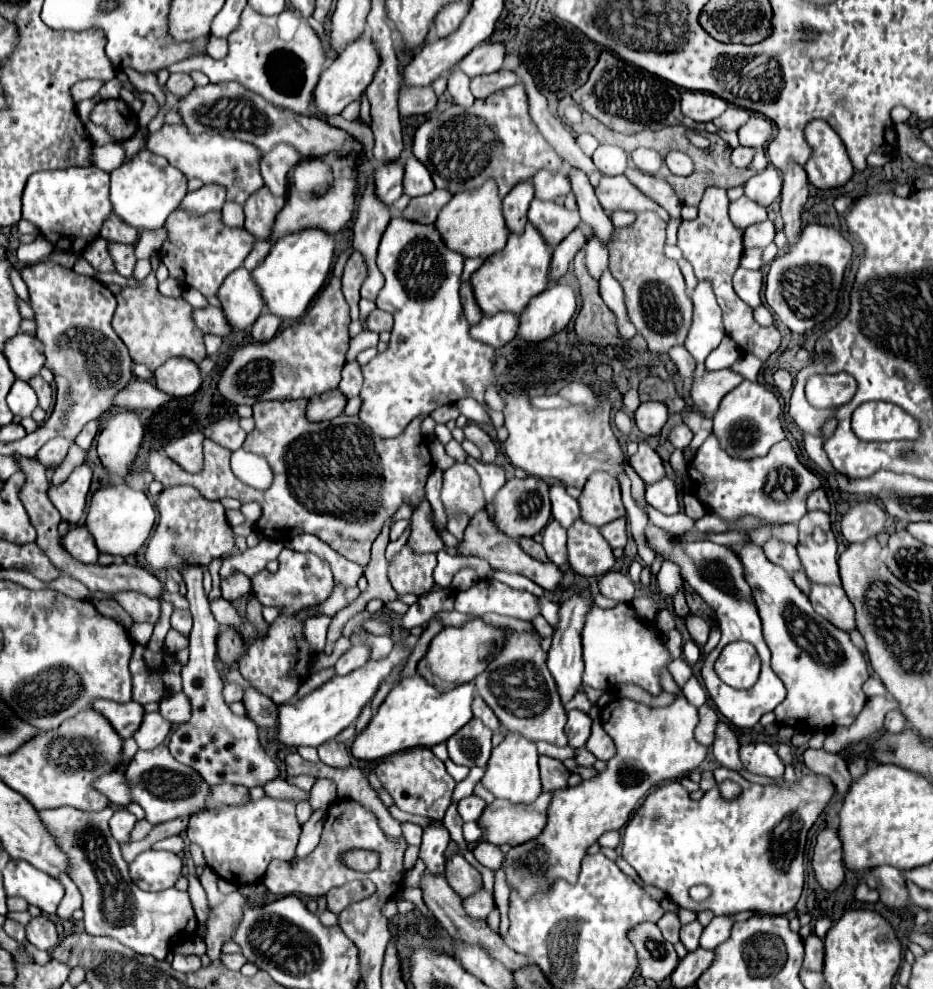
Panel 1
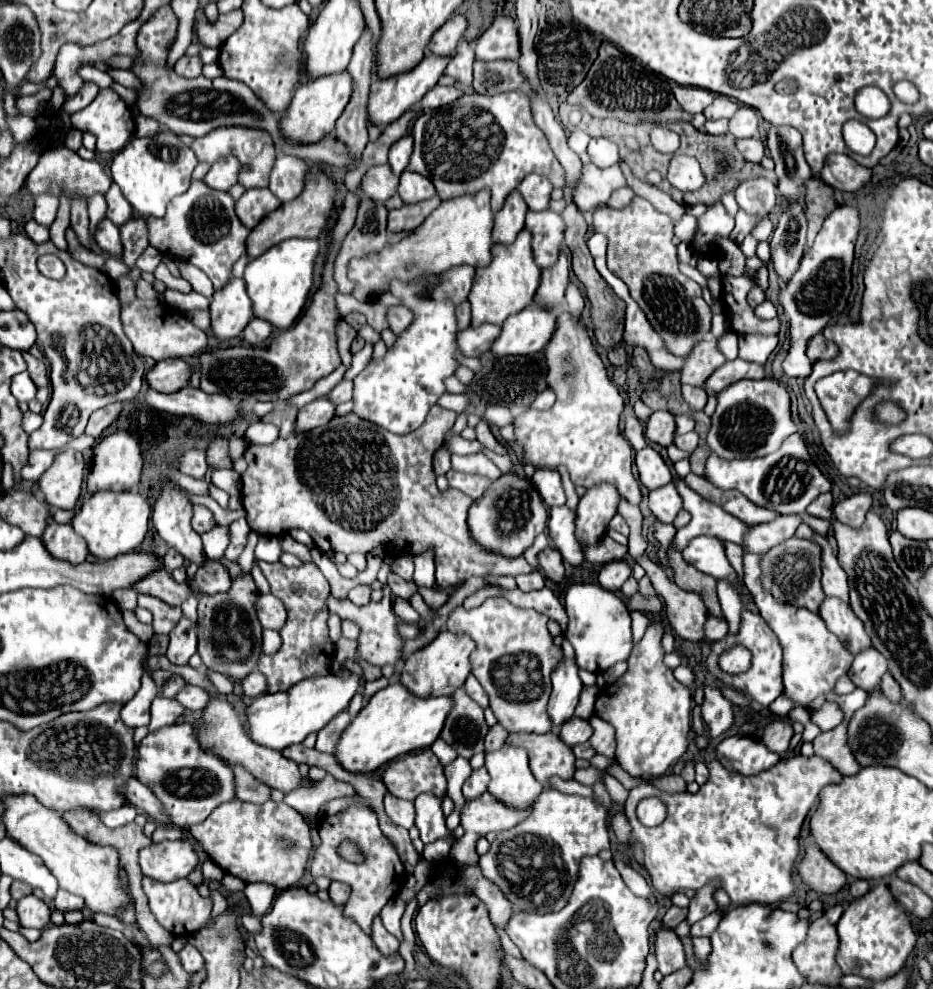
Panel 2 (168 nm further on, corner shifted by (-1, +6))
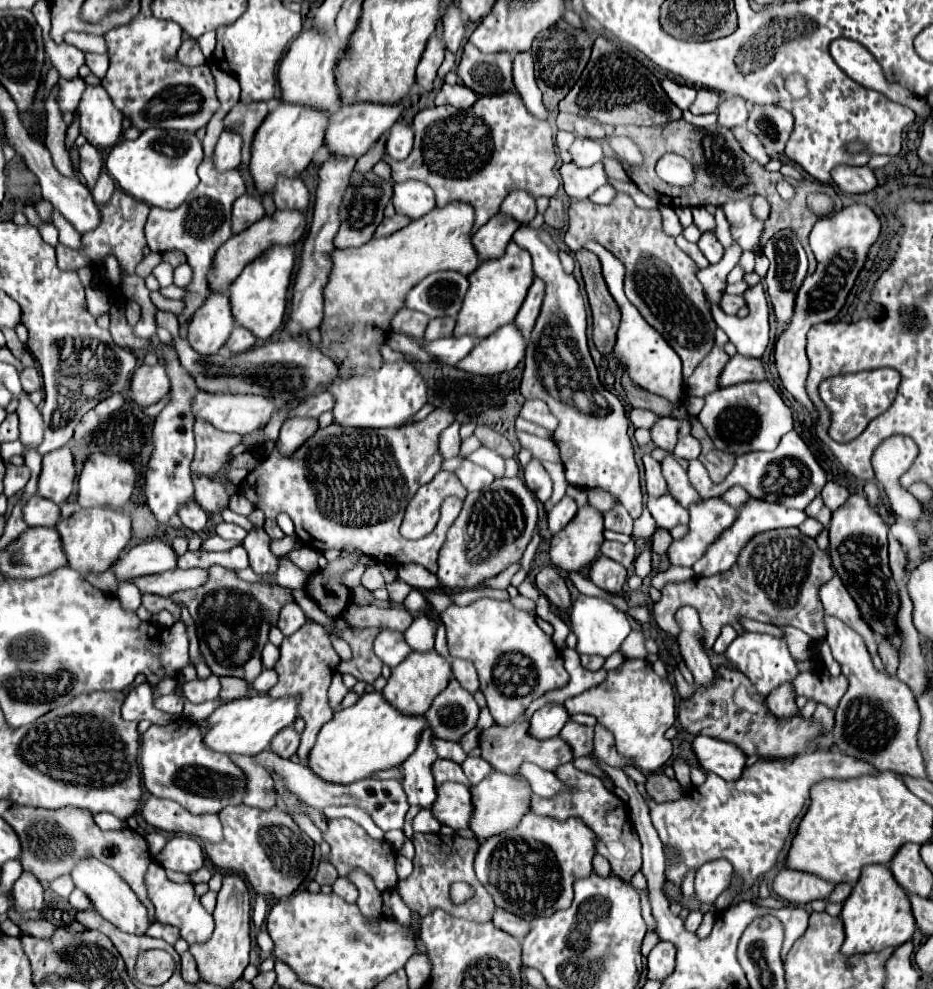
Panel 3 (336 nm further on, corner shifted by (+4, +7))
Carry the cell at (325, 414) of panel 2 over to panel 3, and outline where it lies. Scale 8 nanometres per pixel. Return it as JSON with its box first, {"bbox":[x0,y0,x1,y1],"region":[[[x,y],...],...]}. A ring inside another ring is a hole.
{"bbox":[277,419,317,453],"region":[[[287,419],[281,427],[277,447],[281,453],[293,453],[297,445],[303,445],[317,431],[317,419]]]}

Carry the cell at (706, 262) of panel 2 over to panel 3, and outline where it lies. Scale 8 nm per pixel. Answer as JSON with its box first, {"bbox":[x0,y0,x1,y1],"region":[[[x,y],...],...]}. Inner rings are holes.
{"bbox":[697,231,725,263],"region":[[[705,231],[705,233],[701,235],[701,239],[697,241],[697,245],[699,245],[699,249],[703,251],[703,255],[709,259],[709,263],[721,261],[721,253],[723,253],[725,249],[723,249],[723,245],[719,243],[715,231]]]}

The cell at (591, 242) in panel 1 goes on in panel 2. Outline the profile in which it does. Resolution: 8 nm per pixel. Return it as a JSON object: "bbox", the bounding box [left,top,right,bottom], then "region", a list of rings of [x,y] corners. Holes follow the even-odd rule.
{"bbox":[574,164,626,212],"region":[[[586,164],[582,170],[582,180],[574,190],[574,204],[580,212],[592,212],[600,204],[606,204],[616,188],[624,188],[626,178],[620,166],[610,166],[606,170]]]}

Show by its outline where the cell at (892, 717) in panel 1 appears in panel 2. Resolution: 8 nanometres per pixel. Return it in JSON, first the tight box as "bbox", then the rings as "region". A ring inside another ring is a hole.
{"bbox":[880,672,902,704],"region":[[[888,672],[882,676],[882,684],[880,684],[880,688],[882,688],[882,694],[884,694],[886,698],[890,698],[894,704],[900,704],[900,702],[902,702],[900,686],[896,684],[896,680],[894,680]]]}

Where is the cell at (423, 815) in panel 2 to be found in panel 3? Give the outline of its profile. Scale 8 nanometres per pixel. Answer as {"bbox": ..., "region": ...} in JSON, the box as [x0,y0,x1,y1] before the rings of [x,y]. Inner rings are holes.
{"bbox":[401,725,437,807],"region":[[[429,725],[425,727],[425,733],[421,735],[421,741],[417,743],[417,749],[407,761],[401,765],[405,777],[403,777],[403,789],[409,797],[409,805],[421,805],[431,807],[437,791],[435,781],[431,775],[431,763],[437,759],[435,747],[433,747],[433,733],[429,733]]]}

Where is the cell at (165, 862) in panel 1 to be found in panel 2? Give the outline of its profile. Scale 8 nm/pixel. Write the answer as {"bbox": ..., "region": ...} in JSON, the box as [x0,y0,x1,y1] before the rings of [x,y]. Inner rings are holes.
{"bbox":[138,840,200,882],"region":[[[164,840],[142,848],[138,862],[144,876],[156,882],[174,882],[186,878],[198,866],[200,858],[190,840]]]}

